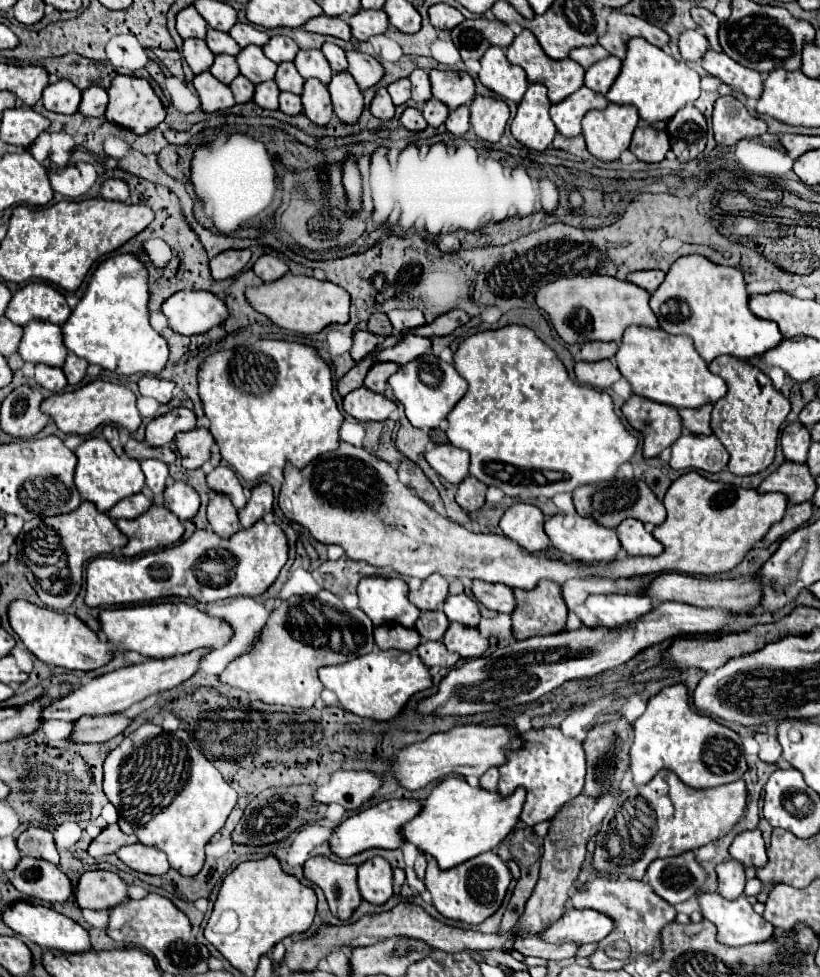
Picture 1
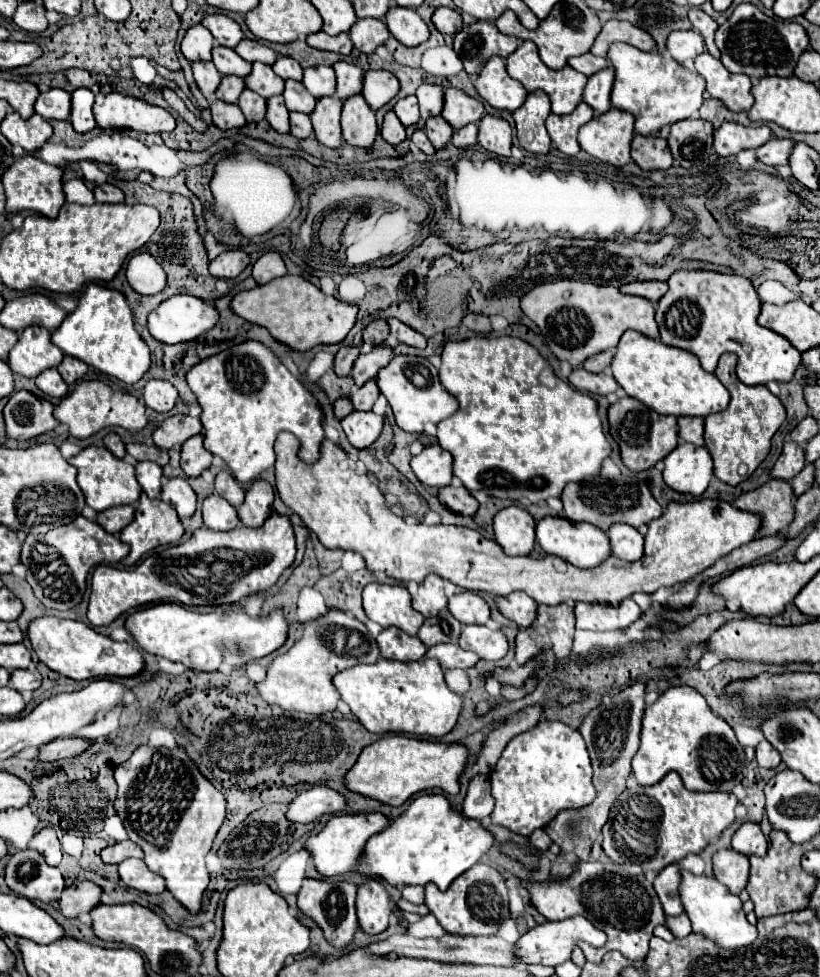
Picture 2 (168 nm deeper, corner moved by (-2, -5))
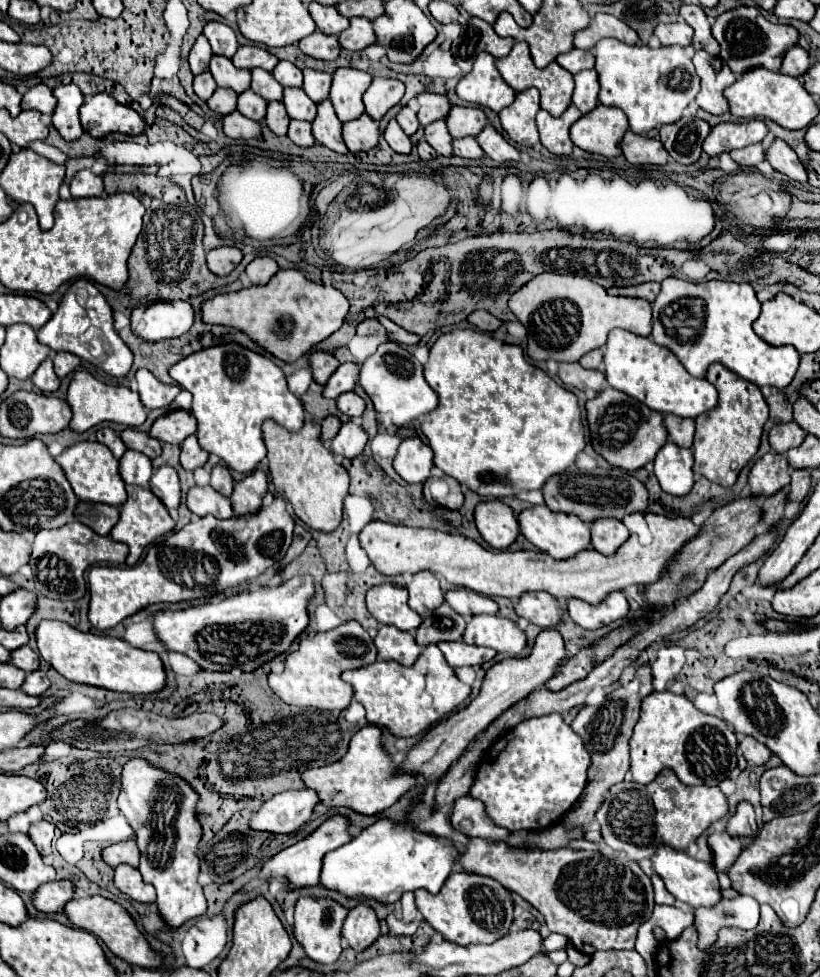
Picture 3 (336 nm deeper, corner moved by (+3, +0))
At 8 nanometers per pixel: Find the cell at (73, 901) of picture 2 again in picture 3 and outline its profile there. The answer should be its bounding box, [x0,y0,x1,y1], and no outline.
[33,880,75,914]

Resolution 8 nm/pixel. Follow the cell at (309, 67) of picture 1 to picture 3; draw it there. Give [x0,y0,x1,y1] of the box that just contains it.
[303,68,331,102]

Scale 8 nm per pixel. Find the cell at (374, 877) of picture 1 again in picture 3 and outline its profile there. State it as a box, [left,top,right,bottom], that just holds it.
[343,900,381,952]

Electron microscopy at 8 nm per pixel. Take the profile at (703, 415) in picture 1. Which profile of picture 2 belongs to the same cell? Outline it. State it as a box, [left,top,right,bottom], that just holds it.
[678,417,704,445]

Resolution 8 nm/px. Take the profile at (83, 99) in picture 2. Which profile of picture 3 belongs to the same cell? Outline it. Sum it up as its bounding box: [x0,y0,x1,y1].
[53,84,83,140]

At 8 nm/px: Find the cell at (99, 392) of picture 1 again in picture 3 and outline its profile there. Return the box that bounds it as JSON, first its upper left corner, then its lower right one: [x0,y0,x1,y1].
[67,370,147,432]

